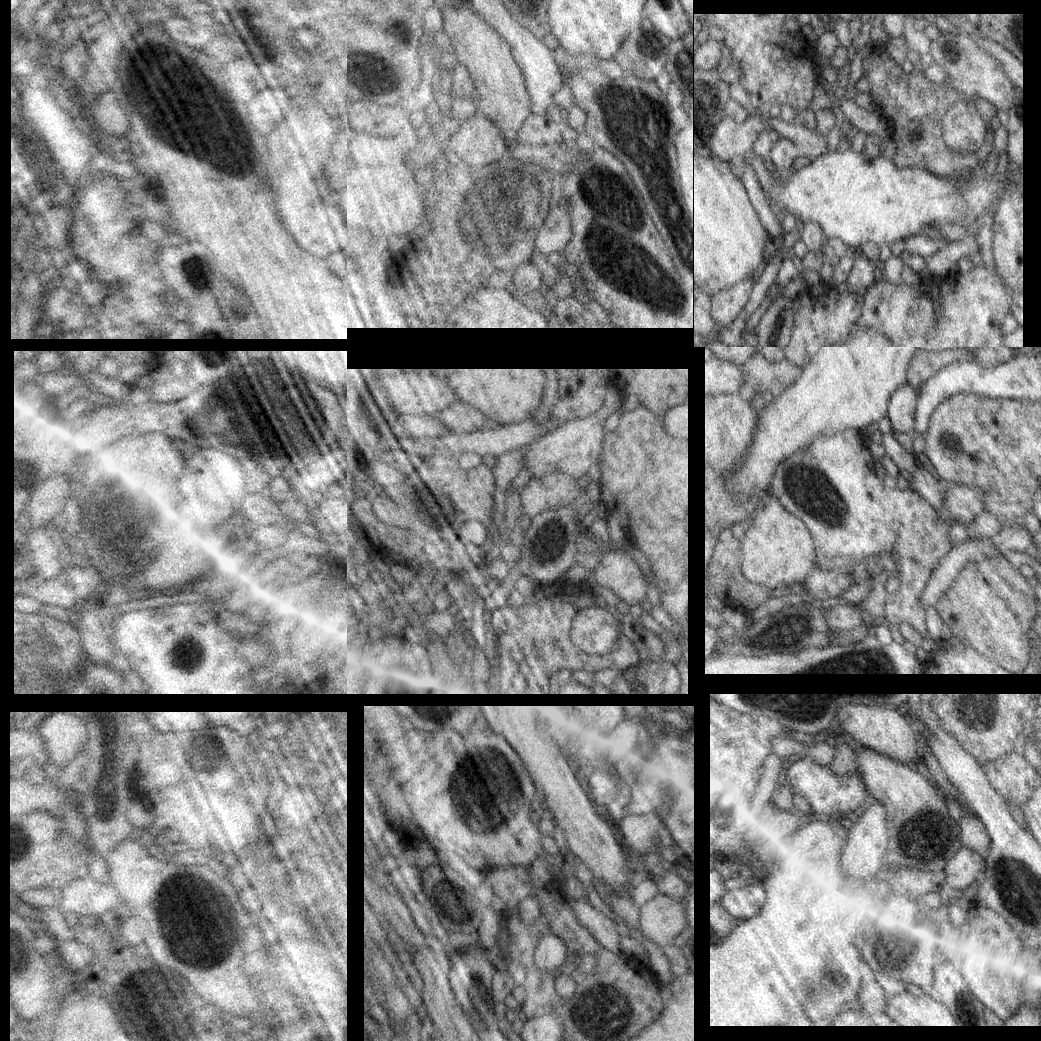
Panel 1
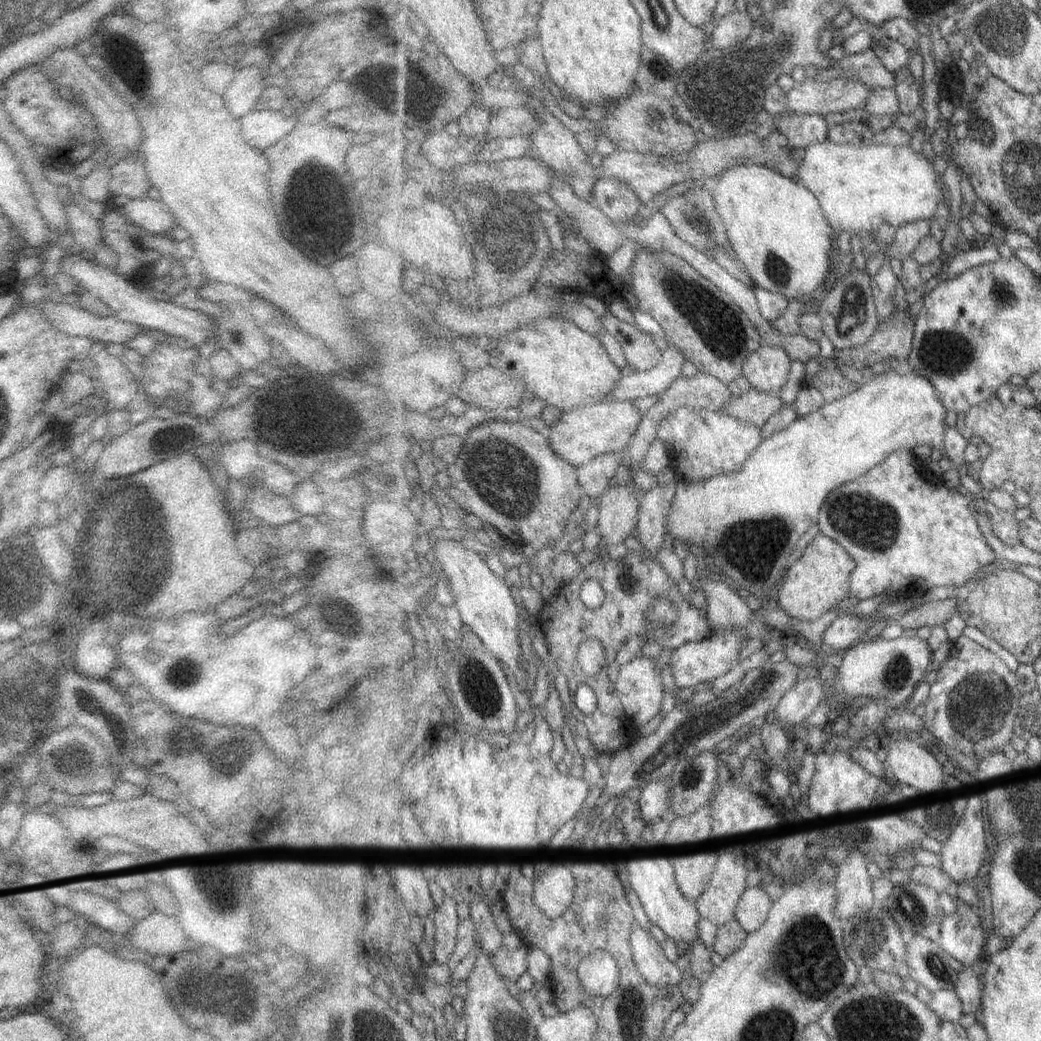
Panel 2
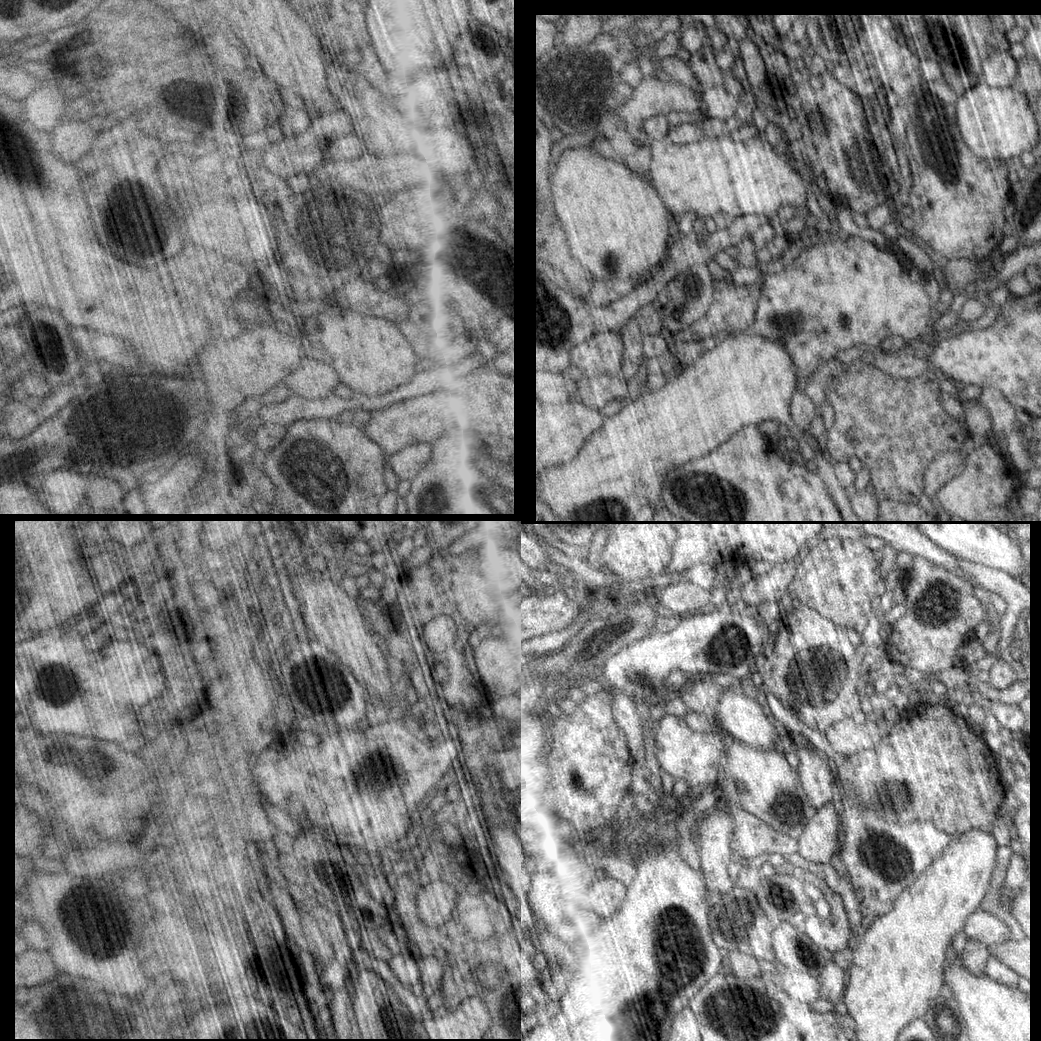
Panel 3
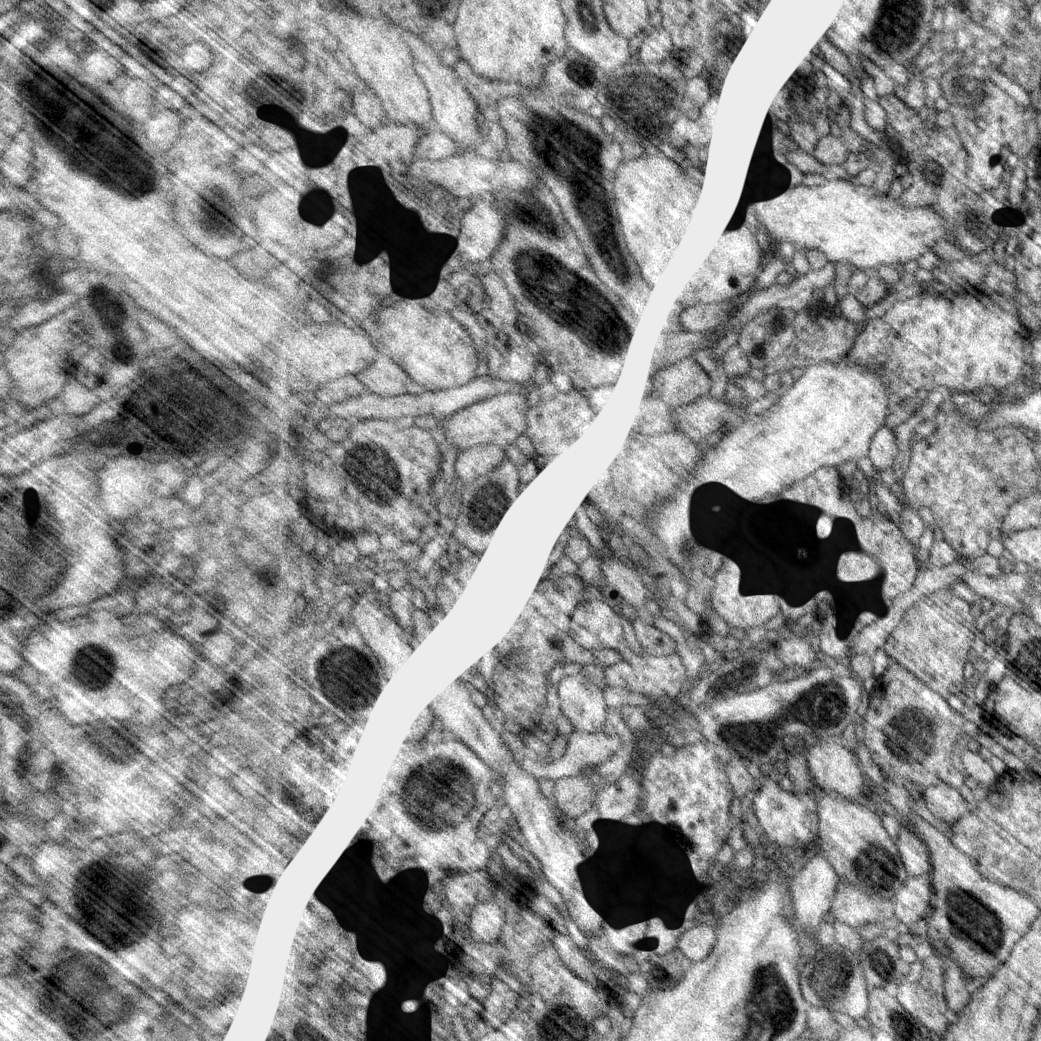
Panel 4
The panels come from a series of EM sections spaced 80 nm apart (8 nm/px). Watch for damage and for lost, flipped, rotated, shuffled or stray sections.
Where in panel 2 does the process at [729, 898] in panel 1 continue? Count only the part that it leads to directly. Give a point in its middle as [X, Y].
[754, 909]

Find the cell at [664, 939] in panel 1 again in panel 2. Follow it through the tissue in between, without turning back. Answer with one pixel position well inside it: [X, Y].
[694, 873]

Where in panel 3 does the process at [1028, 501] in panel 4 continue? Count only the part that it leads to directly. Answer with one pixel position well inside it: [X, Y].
[949, 464]

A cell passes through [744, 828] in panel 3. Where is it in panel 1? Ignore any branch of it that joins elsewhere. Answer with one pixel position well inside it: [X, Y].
[909, 882]

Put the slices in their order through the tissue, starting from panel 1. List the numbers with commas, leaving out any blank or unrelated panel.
1, 4, 3, 2

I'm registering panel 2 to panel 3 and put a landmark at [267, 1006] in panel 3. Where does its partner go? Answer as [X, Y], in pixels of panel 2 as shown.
[373, 991]

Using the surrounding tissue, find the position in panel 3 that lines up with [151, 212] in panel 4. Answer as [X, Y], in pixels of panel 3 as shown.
[68, 225]

